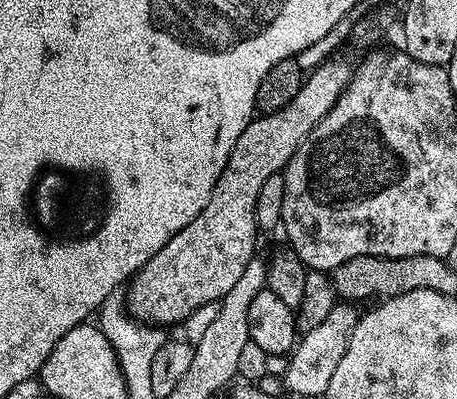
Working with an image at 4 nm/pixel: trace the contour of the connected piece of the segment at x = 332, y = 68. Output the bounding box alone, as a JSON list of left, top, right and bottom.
[127,58,354,326]

